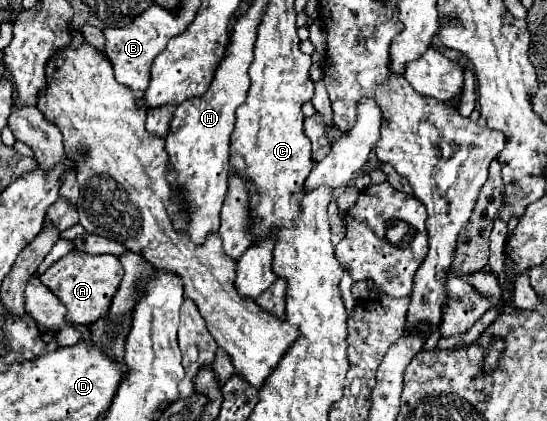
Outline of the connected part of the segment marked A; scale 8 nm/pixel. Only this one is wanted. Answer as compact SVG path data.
M72 252L54 262L40 280L62 300L68 314L66 320L70 324L84 324L90 326L102 316L108 314L108 308L112 304L112 296L116 294L116 288L122 280L122 264L118 256L112 254L84 254L84 252Z

